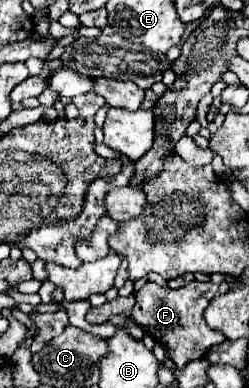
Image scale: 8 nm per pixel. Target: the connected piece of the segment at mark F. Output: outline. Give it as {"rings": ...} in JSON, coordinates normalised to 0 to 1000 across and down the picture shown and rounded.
{"rings":[[[779,722],[755,737],[715,742],[715,747],[691,747],[675,737],[635,737],[618,727],[586,727],[586,737],[538,758],[546,789],[530,794],[530,820],[554,840],[586,845],[594,861],[610,861],[627,876],[643,876],[675,897],[683,923],[707,943],[739,943],[763,928],[811,923],[811,912],[827,902],[843,902],[851,892],[876,892],[908,876],[900,861],[843,851],[819,830],[819,814],[811,814],[811,804],[843,784],[843,773],[867,758],[900,758],[900,753],[916,753],[908,727],[867,737],[851,727],[803,732]]]}

